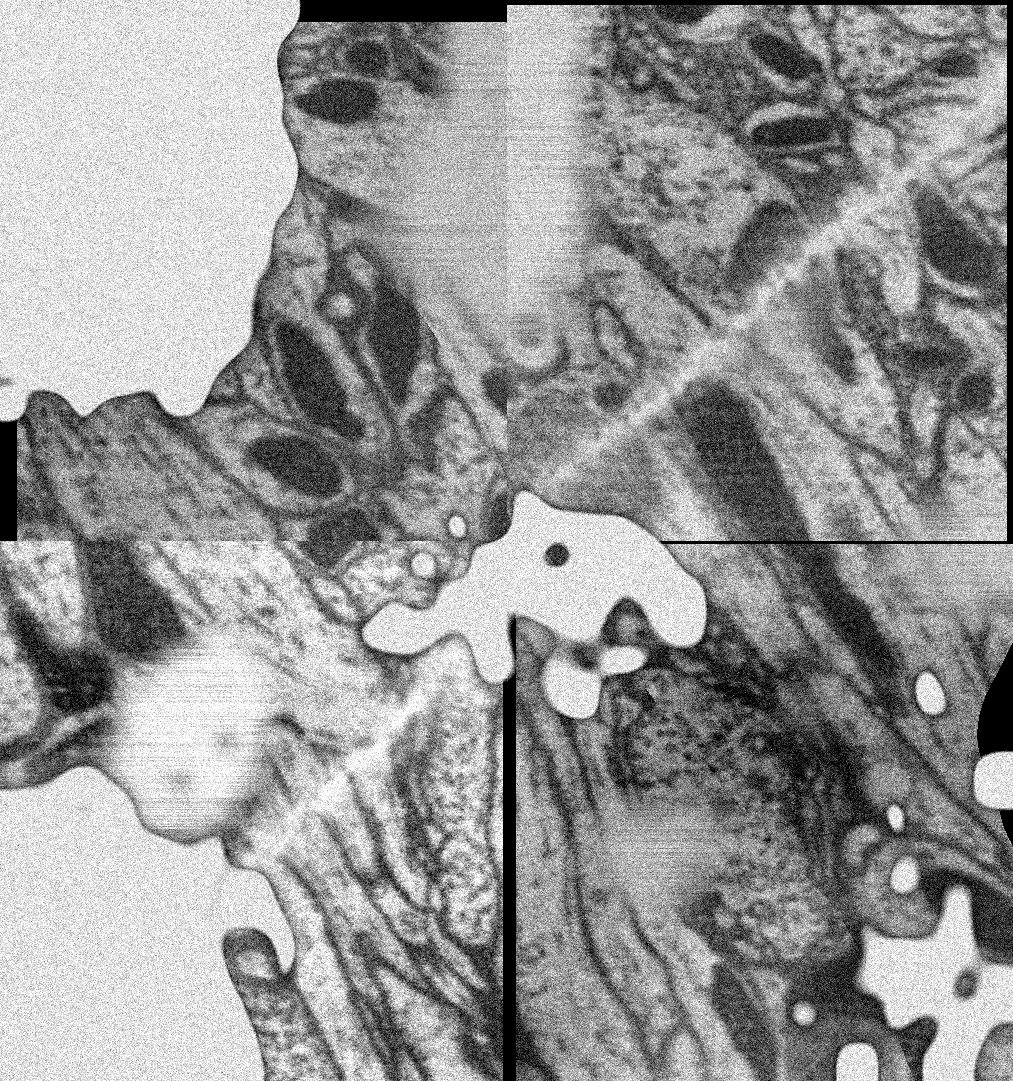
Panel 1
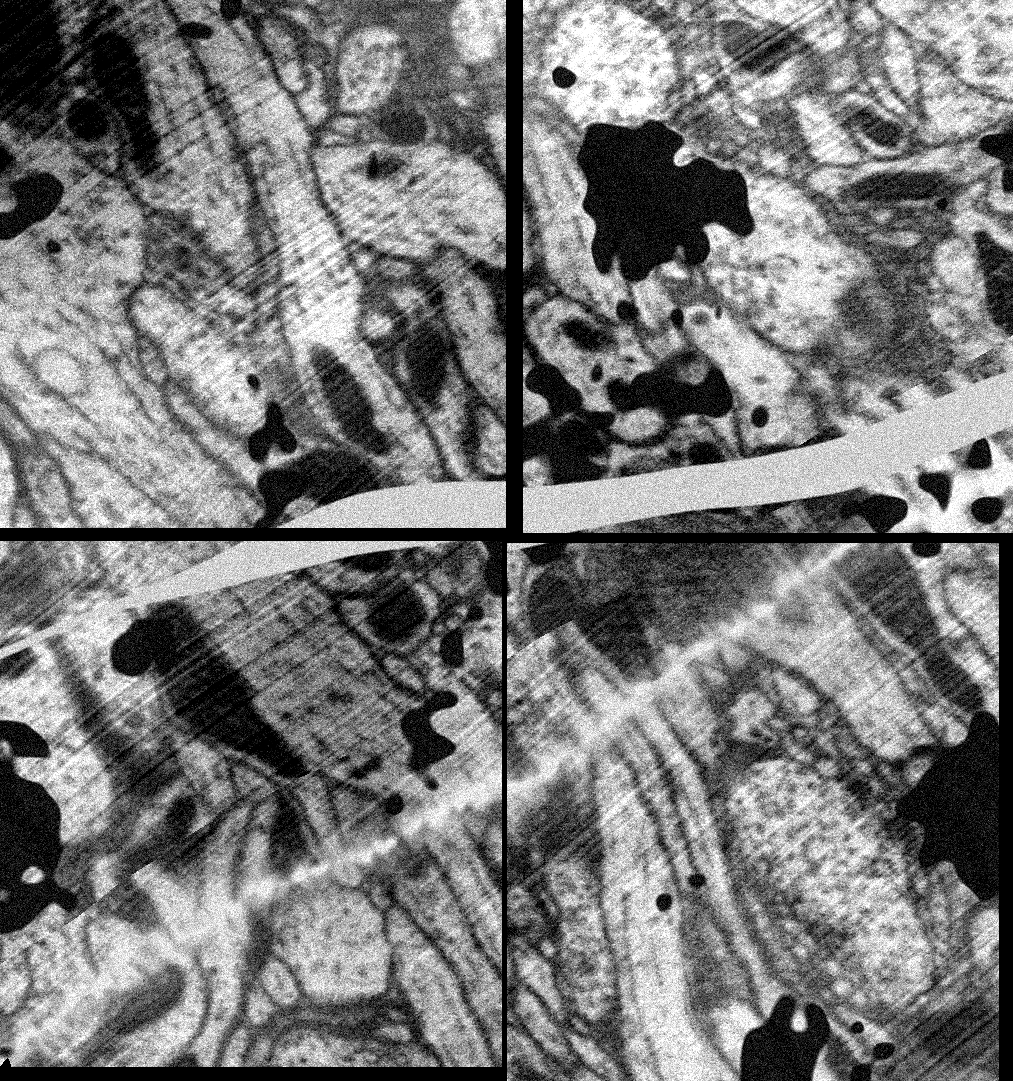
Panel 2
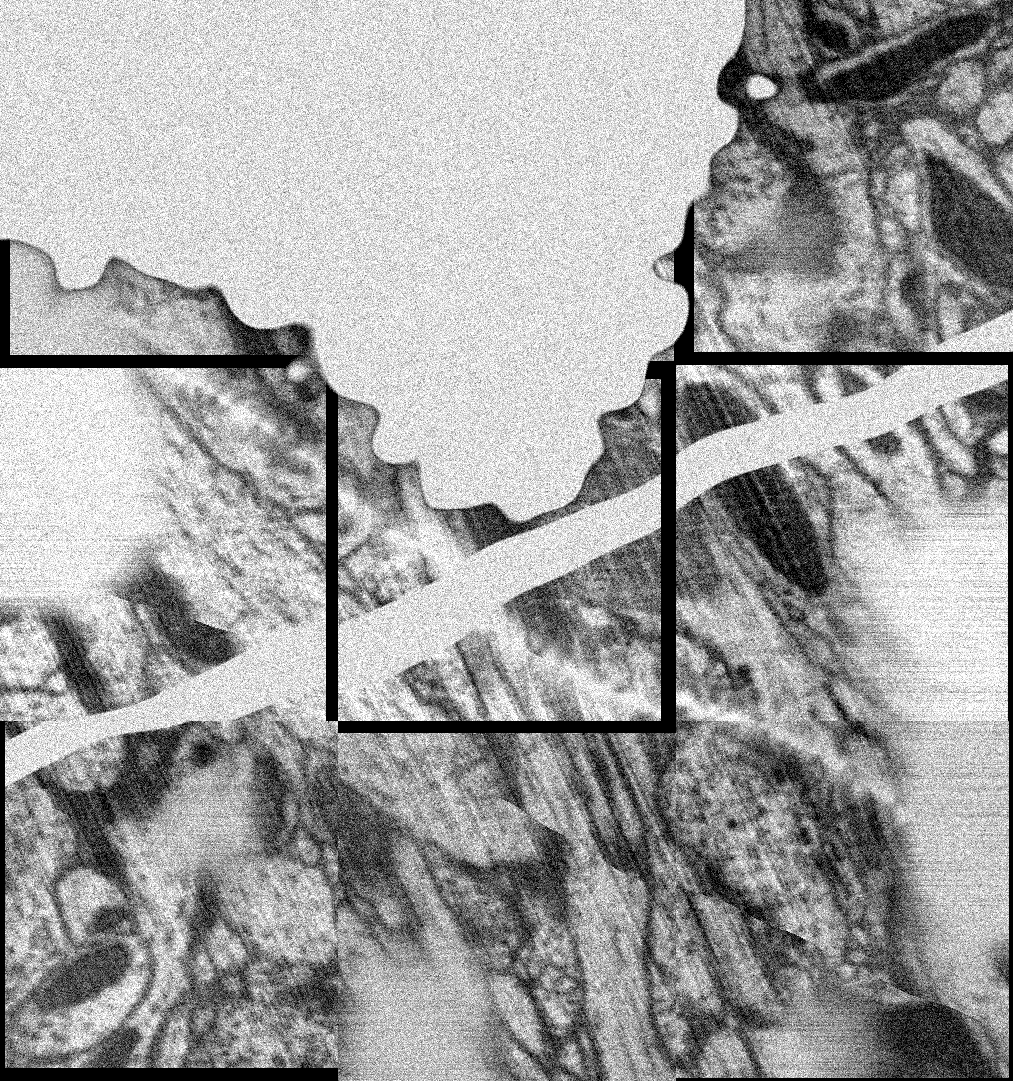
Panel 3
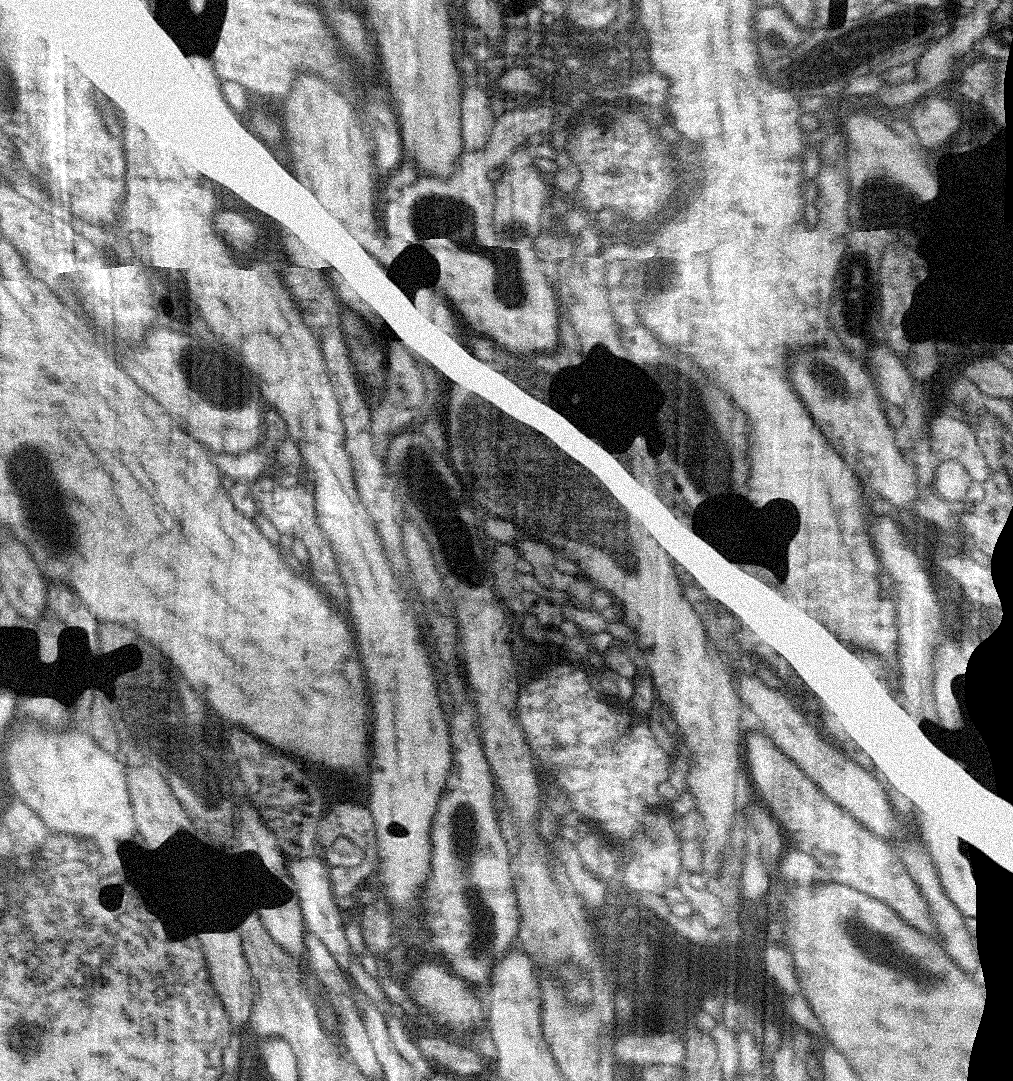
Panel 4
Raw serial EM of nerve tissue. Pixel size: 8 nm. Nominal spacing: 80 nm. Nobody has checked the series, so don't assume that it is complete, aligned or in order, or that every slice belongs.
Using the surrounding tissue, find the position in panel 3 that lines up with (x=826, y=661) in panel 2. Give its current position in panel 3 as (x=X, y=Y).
(x=723, y=616)

